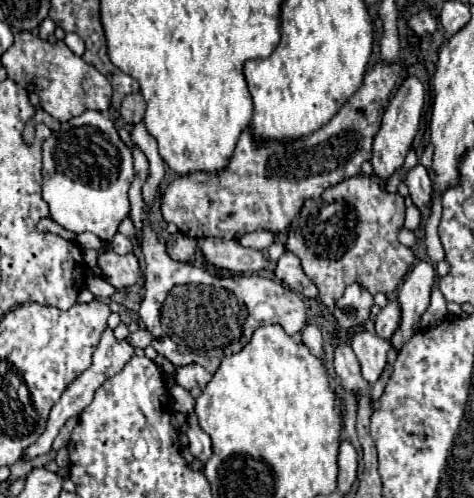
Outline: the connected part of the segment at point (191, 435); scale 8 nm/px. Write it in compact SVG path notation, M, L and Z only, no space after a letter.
M189 414L187 420L189 420L189 430L187 430L189 450L197 460L207 464L207 460L211 458L211 438L197 426L197 416L195 414Z

